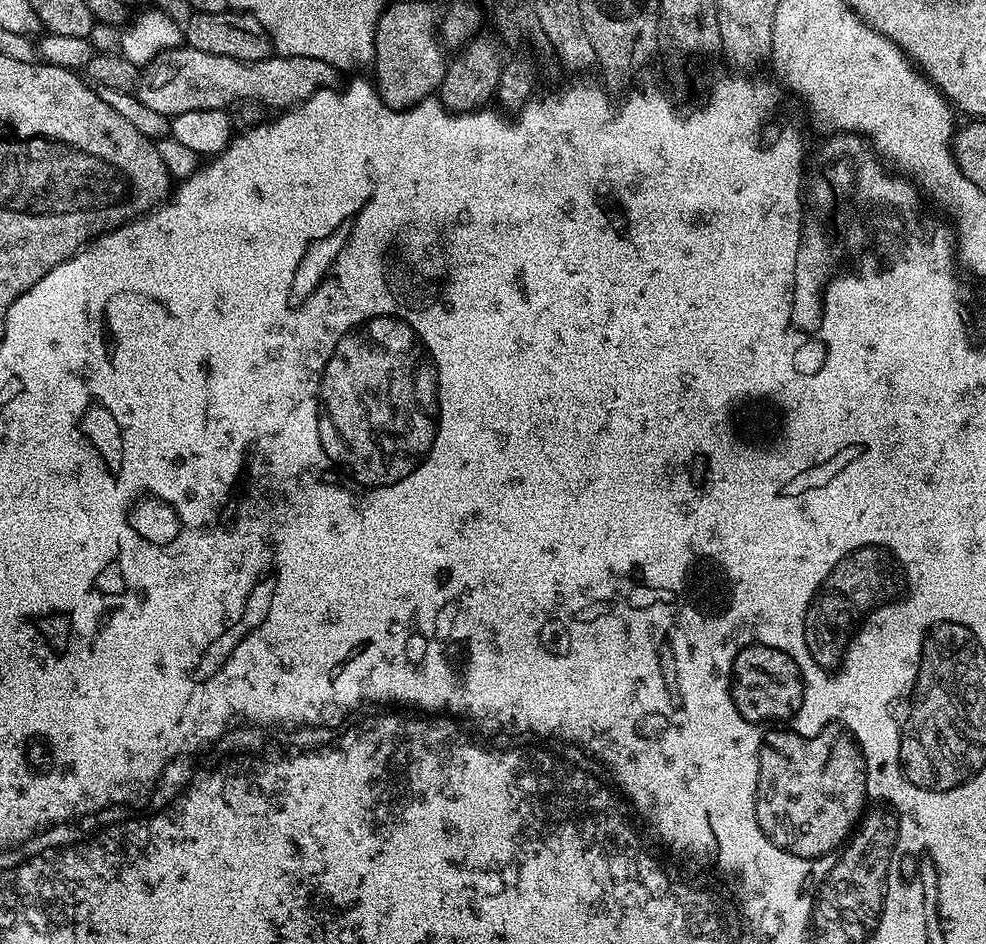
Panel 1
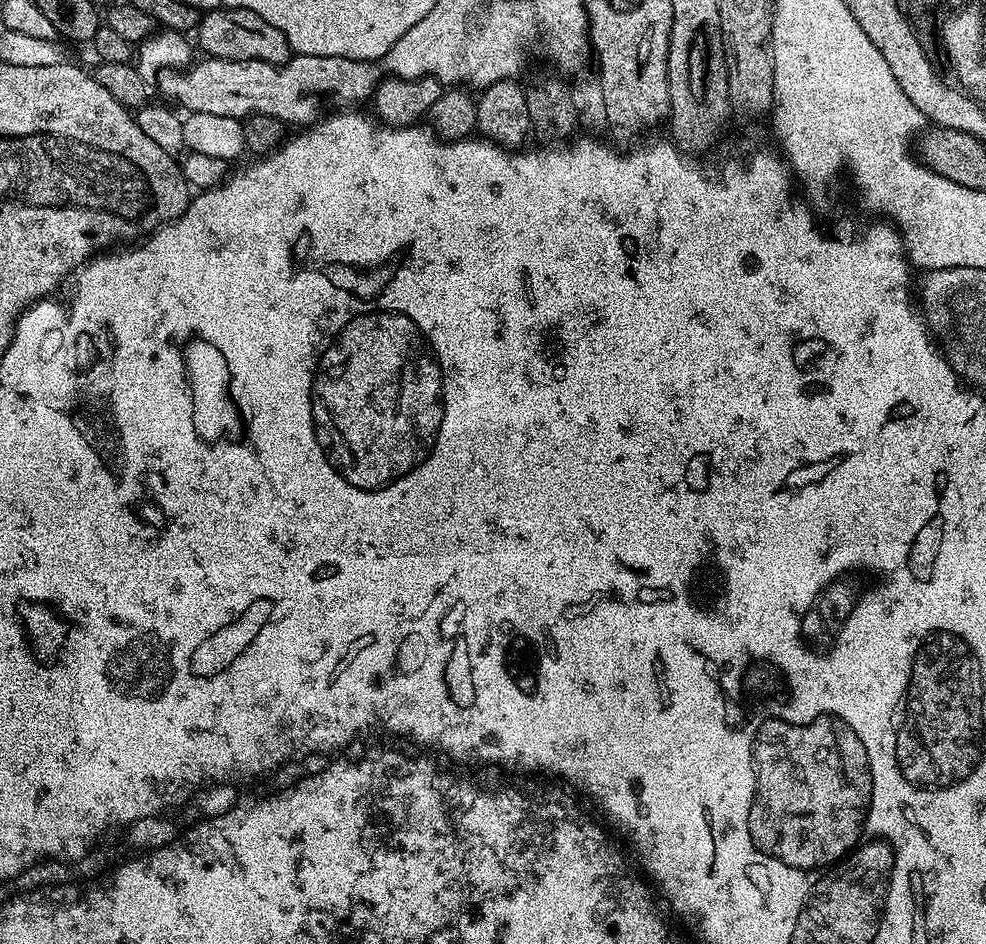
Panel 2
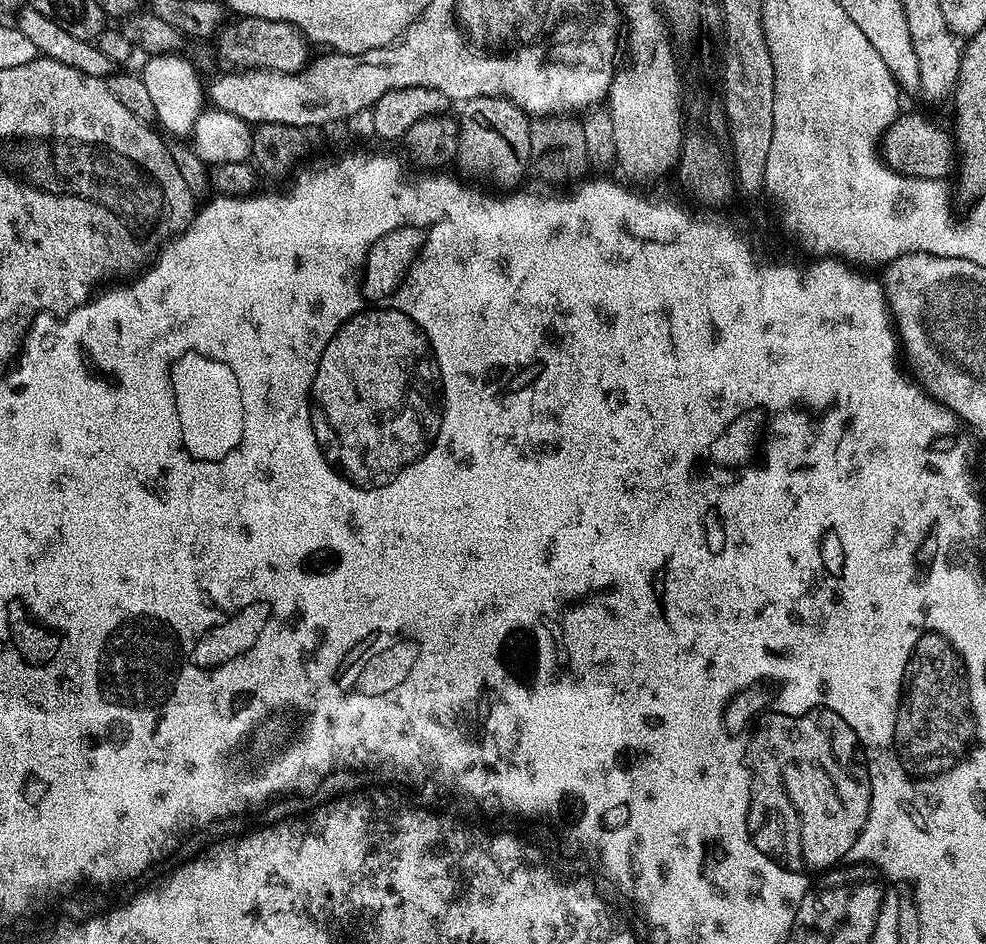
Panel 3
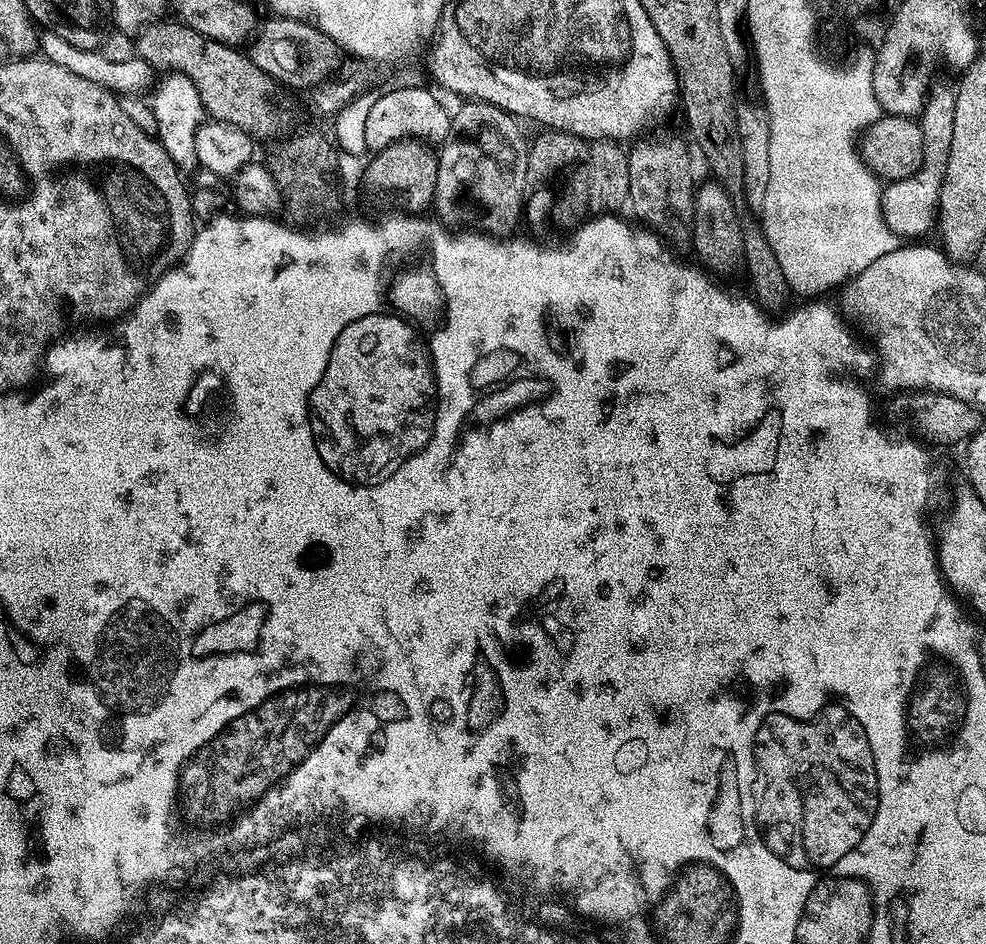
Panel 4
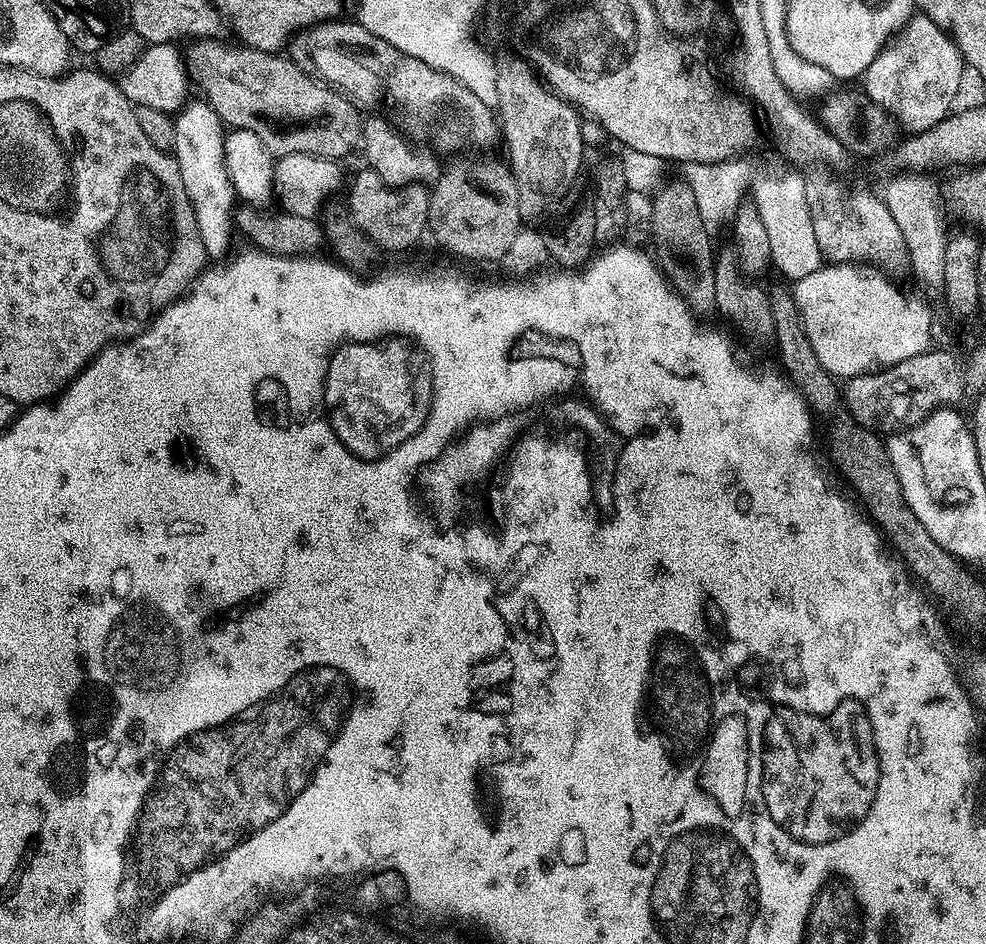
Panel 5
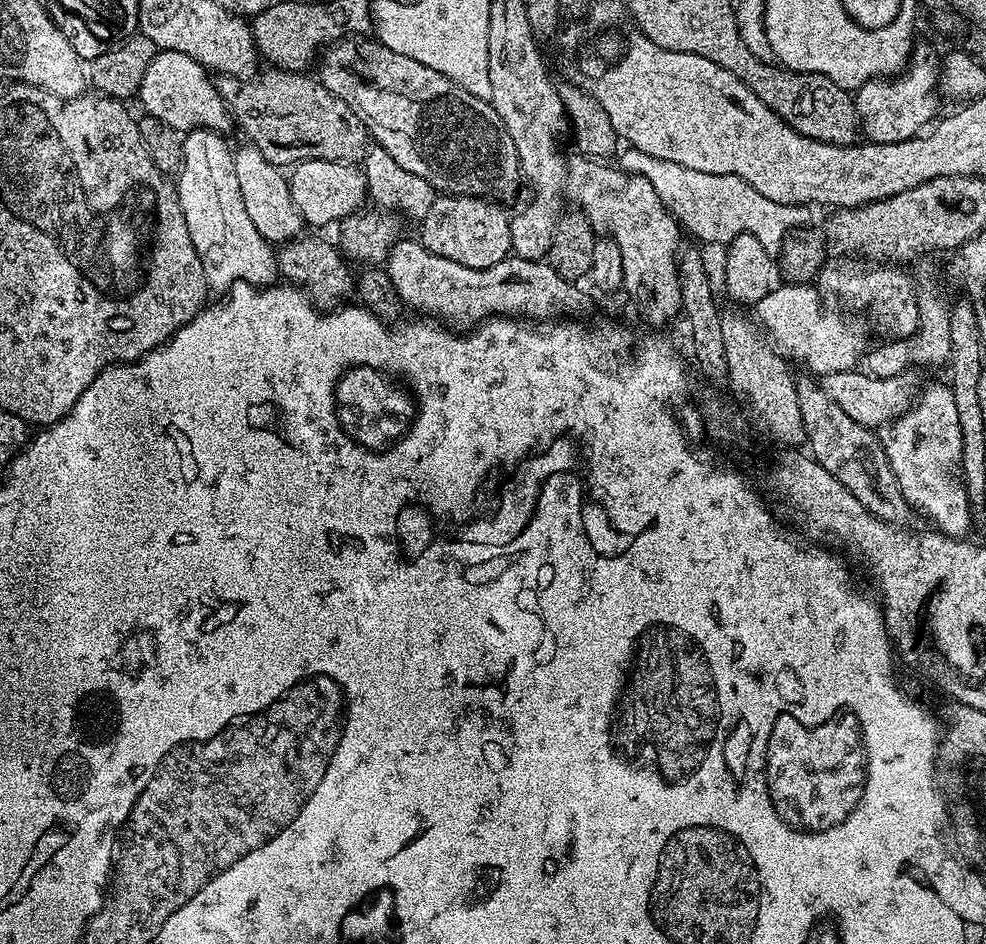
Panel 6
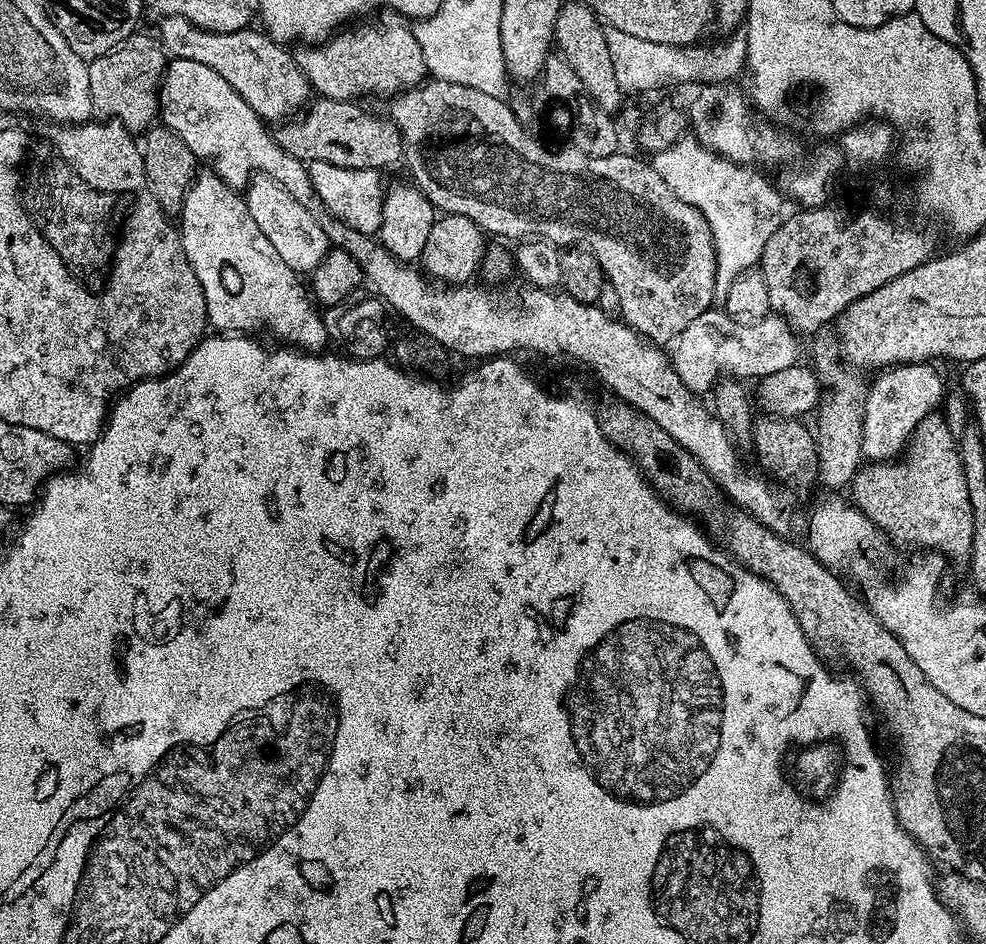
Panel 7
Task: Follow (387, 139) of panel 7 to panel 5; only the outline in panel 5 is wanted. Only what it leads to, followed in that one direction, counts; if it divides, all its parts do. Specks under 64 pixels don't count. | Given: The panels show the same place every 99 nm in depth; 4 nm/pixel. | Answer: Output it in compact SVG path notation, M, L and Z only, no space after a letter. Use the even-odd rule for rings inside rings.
M197 37L189 44L182 58L189 81L195 87L200 86L203 99L218 114L225 127L250 130L261 138L262 144L274 158L310 153L311 156L342 160L342 157L361 145L363 127L359 124L360 114L355 104L335 89L316 81L309 73L301 71L289 57L254 50L241 44L232 46L217 37Z

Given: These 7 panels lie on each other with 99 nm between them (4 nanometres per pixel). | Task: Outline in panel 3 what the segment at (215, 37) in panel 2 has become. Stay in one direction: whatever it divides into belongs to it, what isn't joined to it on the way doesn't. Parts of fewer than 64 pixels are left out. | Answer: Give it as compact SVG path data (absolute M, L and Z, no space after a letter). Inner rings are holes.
M240 16L236 21L227 23L218 33L220 40L220 52L226 59L240 70L263 70L265 72L300 72L310 63L308 48L310 41L303 32L299 32L293 24L278 22L270 18L258 18L257 16Z

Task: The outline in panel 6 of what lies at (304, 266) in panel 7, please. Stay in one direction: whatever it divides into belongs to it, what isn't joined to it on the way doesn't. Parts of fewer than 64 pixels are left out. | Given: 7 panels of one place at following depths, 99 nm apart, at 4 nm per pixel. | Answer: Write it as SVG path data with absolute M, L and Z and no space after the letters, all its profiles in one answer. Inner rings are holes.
M247 146L241 152L237 151L234 156L234 174L238 174L238 190L242 190L246 214L250 214L250 222L254 222L262 238L280 246L305 231L304 219L300 216L298 206L294 206L289 177L279 167L268 162L259 149Z

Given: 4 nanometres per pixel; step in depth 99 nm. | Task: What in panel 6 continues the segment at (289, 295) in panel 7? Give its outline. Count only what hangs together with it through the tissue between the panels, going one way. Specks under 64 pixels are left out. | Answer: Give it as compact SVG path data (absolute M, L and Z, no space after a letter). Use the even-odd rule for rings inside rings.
M194 128L187 133L184 136L184 165L180 167L178 183L176 184L176 193L182 202L182 214L186 214L186 226L190 226L190 238L194 241L198 258L202 258L202 270L206 270L208 286L213 293L227 293L232 285L237 282L247 282L257 286L271 286L277 283L278 280L277 249L273 247L269 240L262 238L262 234L258 234L254 222L250 222L250 214L246 214L246 202L242 202L242 190L238 190L238 174L234 174L234 152L233 149L228 149L228 144L224 139L225 137L221 133L213 132L210 128Z

